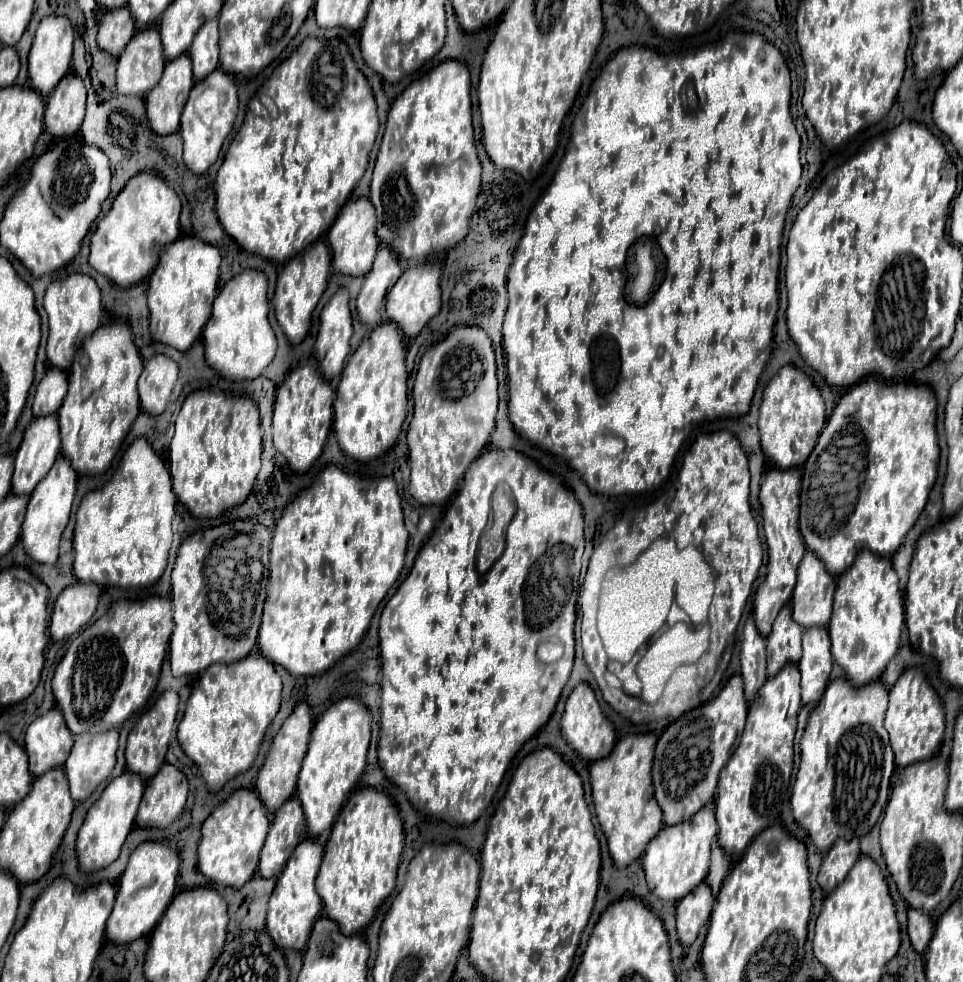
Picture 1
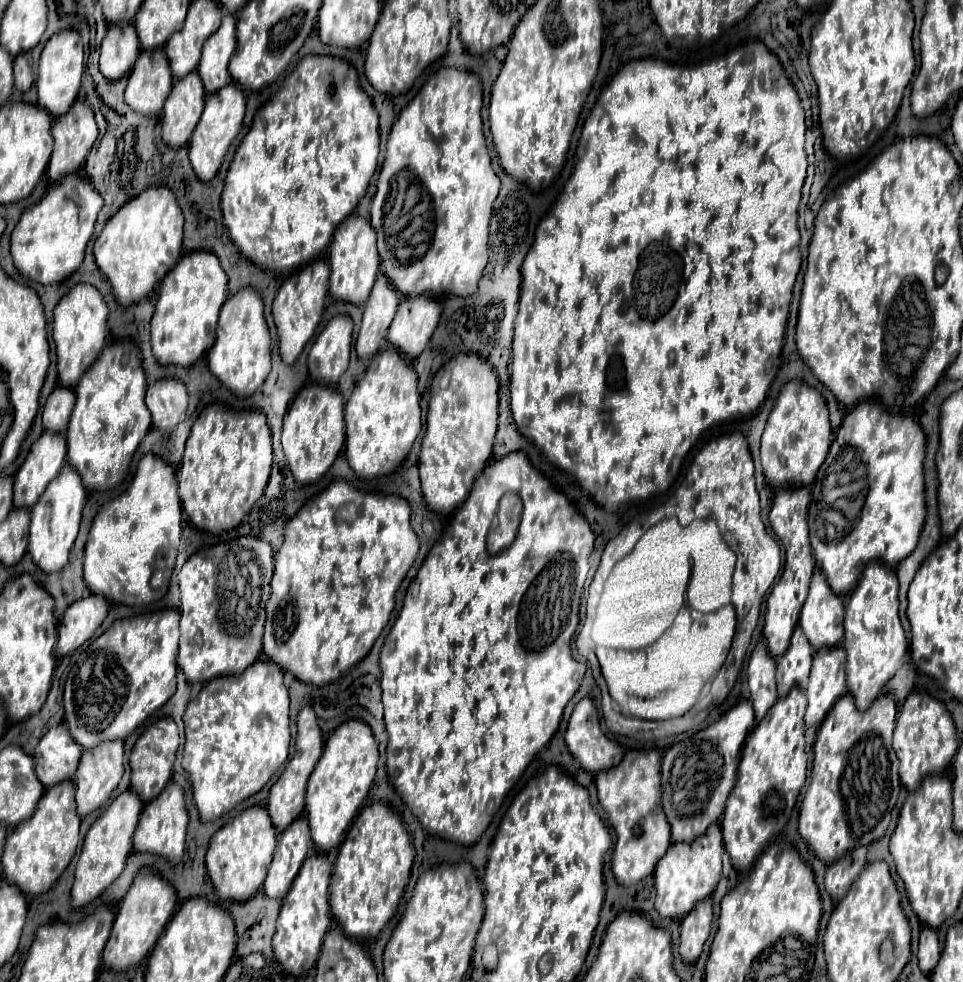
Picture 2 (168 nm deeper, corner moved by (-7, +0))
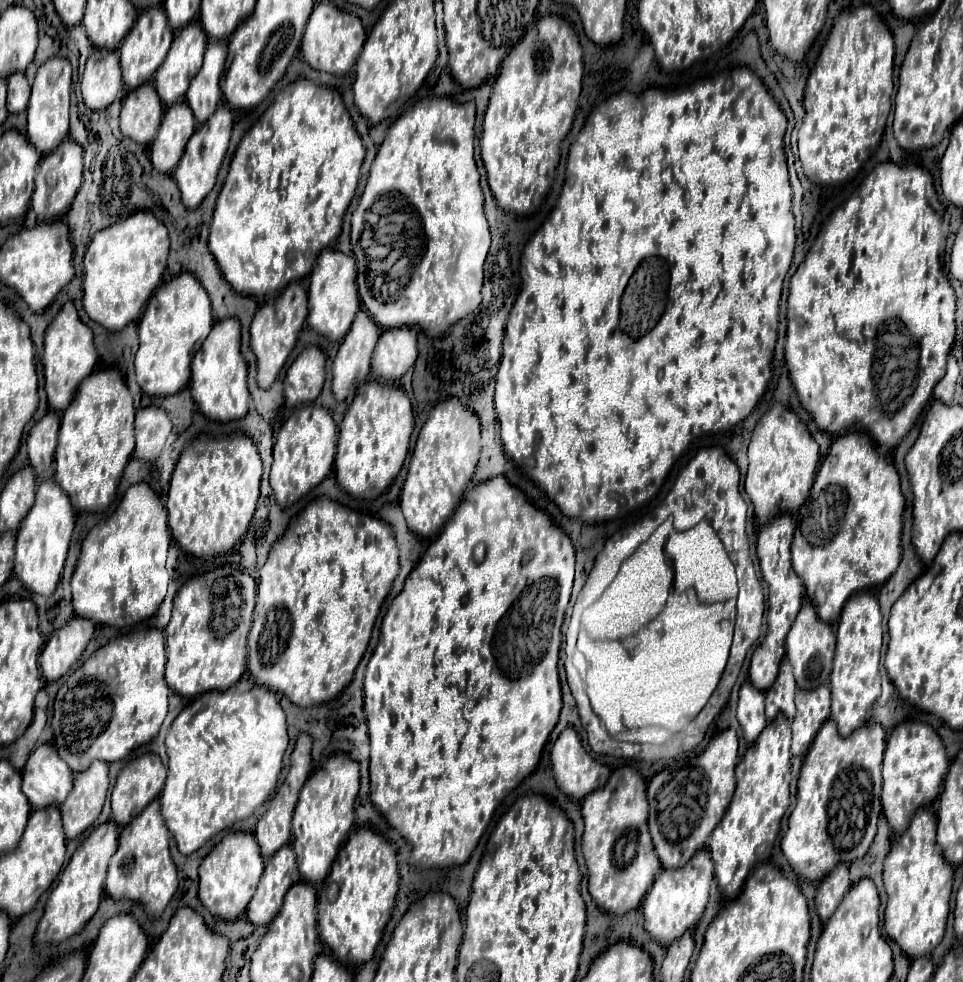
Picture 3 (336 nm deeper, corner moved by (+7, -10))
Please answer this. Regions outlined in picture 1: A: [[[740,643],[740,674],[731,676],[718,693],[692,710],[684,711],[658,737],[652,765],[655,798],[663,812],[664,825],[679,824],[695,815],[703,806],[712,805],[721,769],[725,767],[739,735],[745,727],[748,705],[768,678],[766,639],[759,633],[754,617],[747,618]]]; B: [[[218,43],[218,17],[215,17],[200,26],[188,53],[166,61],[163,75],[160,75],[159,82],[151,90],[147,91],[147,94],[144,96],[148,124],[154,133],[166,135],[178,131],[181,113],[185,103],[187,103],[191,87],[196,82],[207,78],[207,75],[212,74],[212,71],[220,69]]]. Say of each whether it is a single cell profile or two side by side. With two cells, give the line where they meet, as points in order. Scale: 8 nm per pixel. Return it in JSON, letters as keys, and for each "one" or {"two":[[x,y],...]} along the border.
{"A":{"two":[[740,674],[743,683],[743,695],[749,703]]},"B":{"two":[[189,53],[192,75],[196,81]]}}

